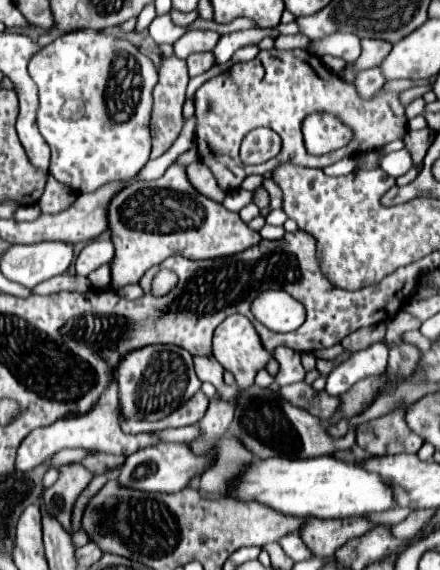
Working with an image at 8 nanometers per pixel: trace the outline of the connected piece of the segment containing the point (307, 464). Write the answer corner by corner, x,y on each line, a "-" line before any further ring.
319,456
311,460
255,460
255,464
237,480
235,494
239,494
239,500
255,500
287,516
315,516
325,520
367,516
397,506
391,484
383,482
379,474
369,472
357,462
337,460
335,456

